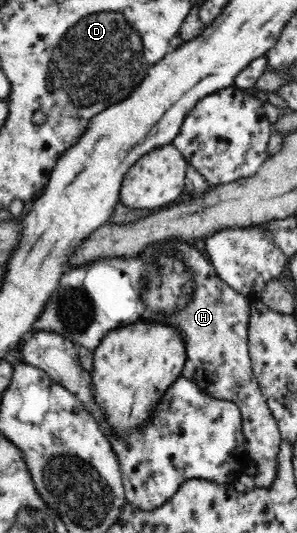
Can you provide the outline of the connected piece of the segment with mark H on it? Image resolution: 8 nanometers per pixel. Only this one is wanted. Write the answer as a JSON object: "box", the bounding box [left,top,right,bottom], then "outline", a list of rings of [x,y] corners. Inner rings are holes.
{"box":[24,241,281,488],"outline":[[[176,241],[170,245],[152,247],[138,257],[104,258],[88,263],[80,269],[68,269],[59,279],[59,286],[47,299],[43,311],[39,313],[32,329],[24,340],[34,333],[57,333],[70,343],[94,351],[104,336],[112,330],[138,320],[154,320],[176,324],[186,338],[186,365],[182,376],[196,383],[202,391],[215,399],[228,400],[240,409],[246,448],[257,466],[252,467],[254,483],[258,488],[272,487],[278,475],[278,456],[281,451],[281,435],[256,374],[252,367],[248,348],[248,323],[253,300],[232,289],[222,281],[205,253],[198,250],[196,241]]]}

